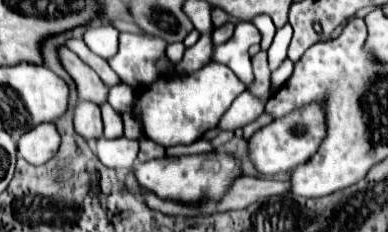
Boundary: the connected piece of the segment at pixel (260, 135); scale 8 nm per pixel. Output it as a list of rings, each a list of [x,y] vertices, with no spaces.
[[[312,104],[310,108],[302,108],[302,112],[294,112],[294,116],[272,120],[268,126],[260,128],[248,140],[248,158],[262,176],[288,172],[290,168],[294,168],[294,164],[302,164],[302,160],[308,160],[316,152],[318,140],[324,134],[326,132],[324,132],[322,110],[318,108],[318,104]]]

